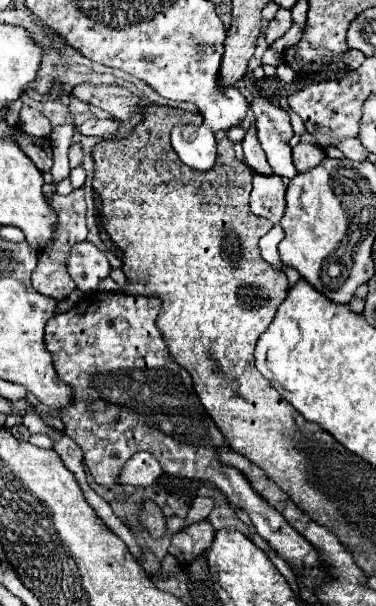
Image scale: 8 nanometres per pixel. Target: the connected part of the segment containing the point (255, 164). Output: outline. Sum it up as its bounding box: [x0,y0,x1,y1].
[242,128,272,174]

